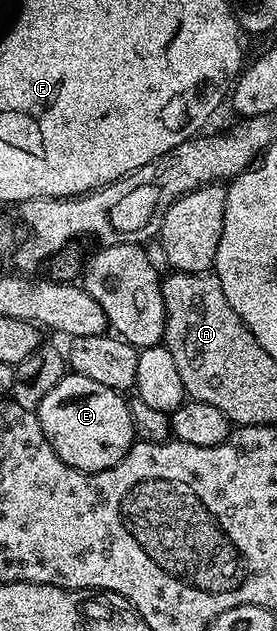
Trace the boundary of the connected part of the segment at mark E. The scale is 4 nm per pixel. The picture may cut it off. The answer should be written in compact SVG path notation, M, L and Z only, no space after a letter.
M67 374L63 380L56 382L56 386L52 386L52 390L44 398L44 402L40 402L36 411L40 426L54 453L68 466L81 472L99 472L116 466L116 462L120 462L136 443L127 397L108 386L100 386L100 382L92 382L92 378Z

